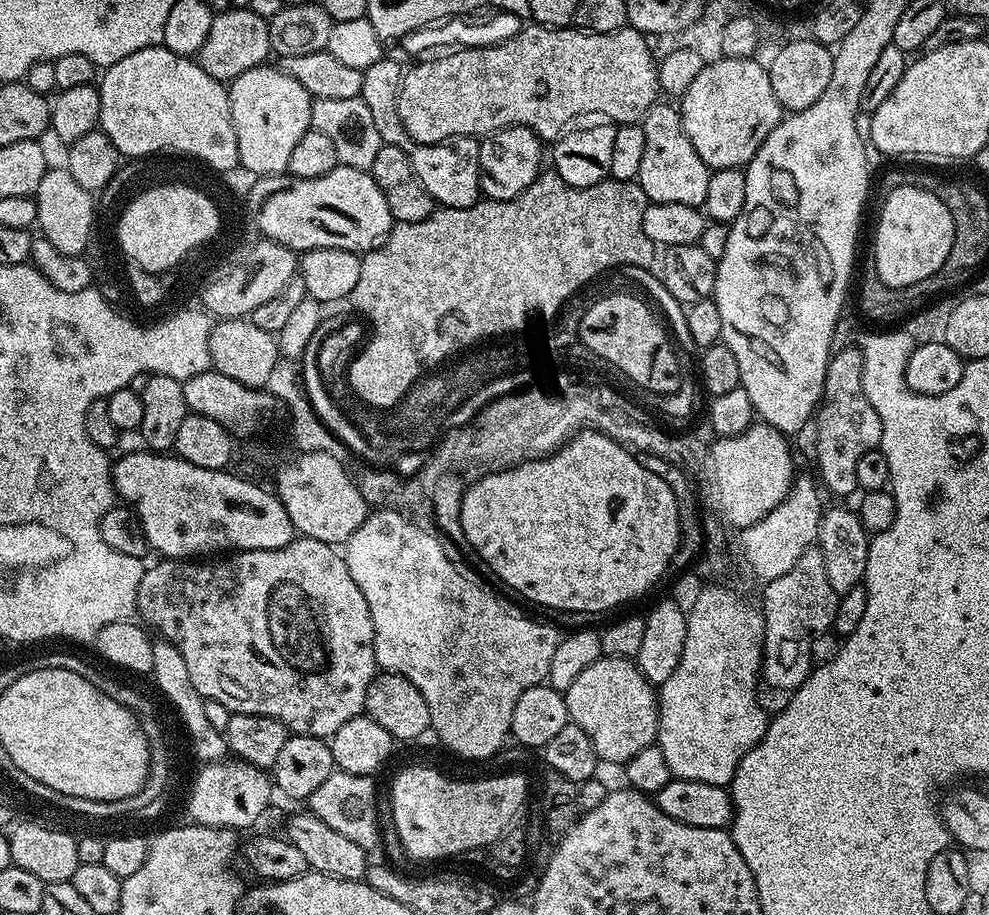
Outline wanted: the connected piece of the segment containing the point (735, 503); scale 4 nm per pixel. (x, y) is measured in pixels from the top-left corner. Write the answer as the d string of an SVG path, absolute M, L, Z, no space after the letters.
M754 422L737 436L719 437L711 445L710 476L716 479L719 511L733 529L750 527L785 500L798 475L792 456L794 458L794 448L789 437L763 422Z

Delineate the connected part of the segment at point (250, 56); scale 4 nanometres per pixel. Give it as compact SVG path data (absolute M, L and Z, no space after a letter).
M231 7L213 15L206 42L202 42L198 53L198 63L202 70L206 70L206 74L210 74L210 78L231 82L238 78L238 74L246 74L246 70L261 67L267 61L264 59L272 55L268 21L254 14L251 8Z

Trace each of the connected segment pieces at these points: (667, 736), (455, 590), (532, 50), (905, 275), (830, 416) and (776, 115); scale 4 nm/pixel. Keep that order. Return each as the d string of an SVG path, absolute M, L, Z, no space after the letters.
M712 582L702 588L701 593L698 595L698 602L686 614L688 625L686 626L686 646L682 646L683 664L680 664L680 668L677 668L676 675L670 674L670 678L666 678L666 682L659 685L658 688L660 717L658 718L658 730L656 731L656 744L662 750L662 758L666 758L666 766L672 771L673 777L678 780L710 782L721 786L731 785L734 774L738 770L738 762L742 762L745 754L760 742L768 729L770 716L769 713L764 713L764 708L760 705L759 698L756 697L756 688L758 688L759 681L755 677L757 662L764 663L764 659L759 656L762 640L764 639L764 613L757 605L755 608L750 601L743 600L738 593L731 592L728 588L731 587L720 582Z
M390 508L369 511L365 521L352 534L347 543L343 545L342 555L346 562L346 570L350 570L351 578L362 592L362 597L370 610L370 621L373 623L373 646L376 655L377 669L392 672L409 679L418 688L418 692L426 700L429 706L431 731L452 752L465 756L468 760L484 760L492 756L504 744L504 739L509 739L512 730L512 719L514 718L514 706L518 706L518 698L526 694L534 686L545 683L550 674L550 662L554 659L554 650L558 650L558 642L562 635L552 624L543 624L532 616L527 616L516 604L511 604L504 596L499 596L478 573L472 568L459 568L454 561L448 557L446 549L440 545L441 537L435 531L427 532L419 528L403 511Z
M535 22L529 23L529 25L529 28L528 25L521 27L520 31L513 34L512 37L510 37L508 40L503 40L501 44L492 44L488 48L482 48L479 46L460 46L455 50L449 51L447 54L437 55L440 56L437 58L437 60L428 60L432 58L424 58L419 62L413 63L416 65L414 65L412 69L409 67L407 71L405 71L404 77L402 77L400 80L400 89L396 95L398 118L402 122L402 126L406 130L406 134L410 134L410 138L419 144L443 144L445 140L453 140L455 136L474 136L477 138L483 138L492 132L497 132L503 128L509 128L510 126L526 126L527 128L532 128L536 132L537 136L540 137L541 141L552 142L555 141L556 137L559 136L561 132L565 131L566 126L571 125L573 122L579 121L580 117L585 116L586 114L590 114L591 112L605 112L611 120L616 121L617 125L634 124L643 121L646 110L650 110L650 106L654 103L657 103L658 97L661 95L660 79L658 78L658 60L654 55L654 49L652 49L650 46L646 46L646 38L644 36L645 33L639 32L637 28L625 26L623 28L619 28L618 30L614 30L613 32L585 32L575 26L569 26L566 28L549 28L545 25L537 24Z
M918 185L898 186L887 193L880 208L880 221L876 224L876 245L872 248L871 263L875 265L877 277L888 287L904 288L914 286L923 279L939 273L950 246L954 241L954 221L946 202L936 197L931 190Z
M837 347L833 351L826 366L826 382L824 383L824 393L820 399L820 407L814 417L818 422L819 431L818 460L814 467L817 473L820 472L819 483L825 489L828 487L836 496L848 496L851 492L855 493L858 489L858 462L861 460L862 454L879 448L882 438L882 422L862 390L862 358L859 347Z
M722 56L712 63L705 63L702 74L694 78L690 90L679 97L678 111L686 138L694 142L698 158L706 162L709 170L744 168L762 142L766 142L770 130L781 122L782 109L778 98L774 98L768 69L758 61L751 56Z

